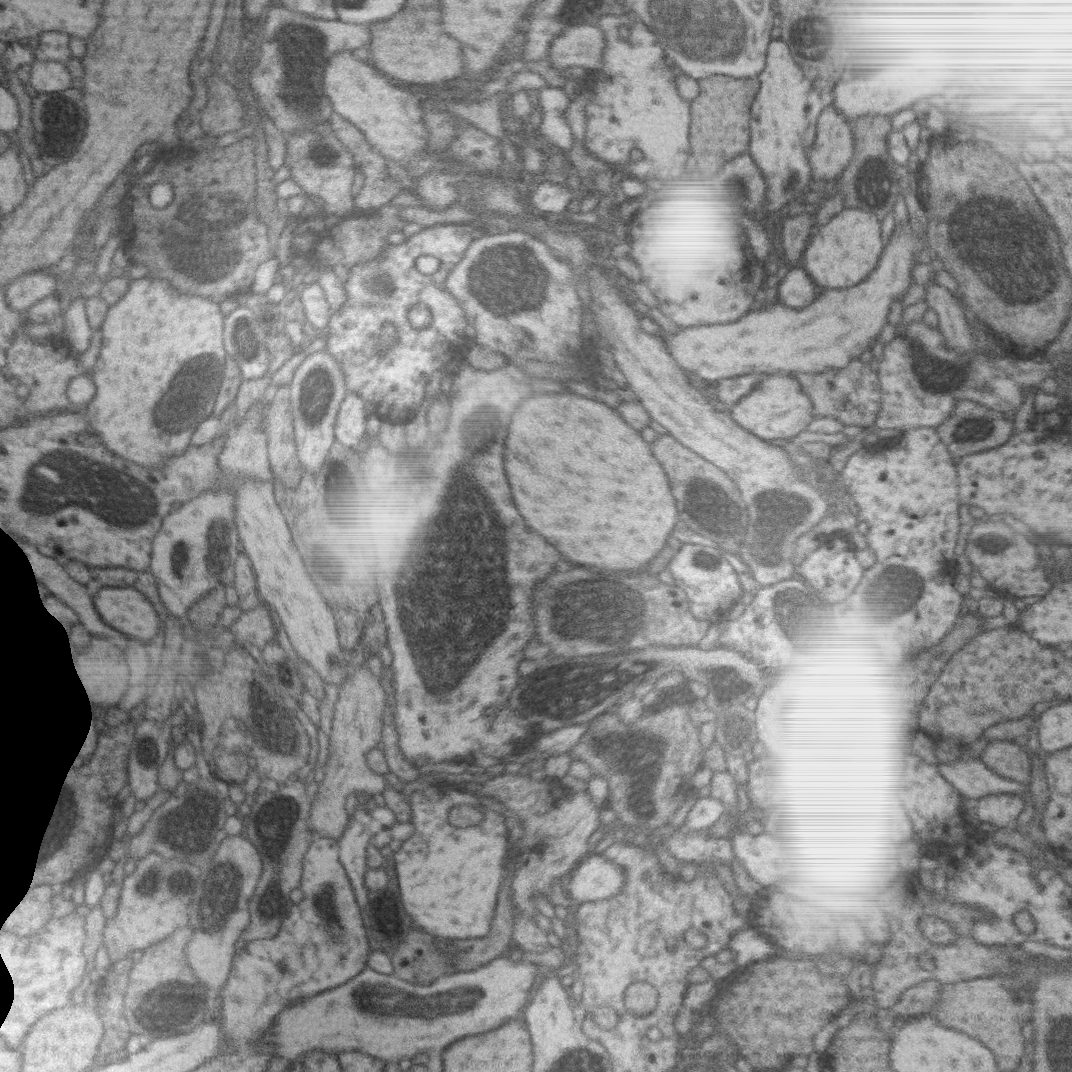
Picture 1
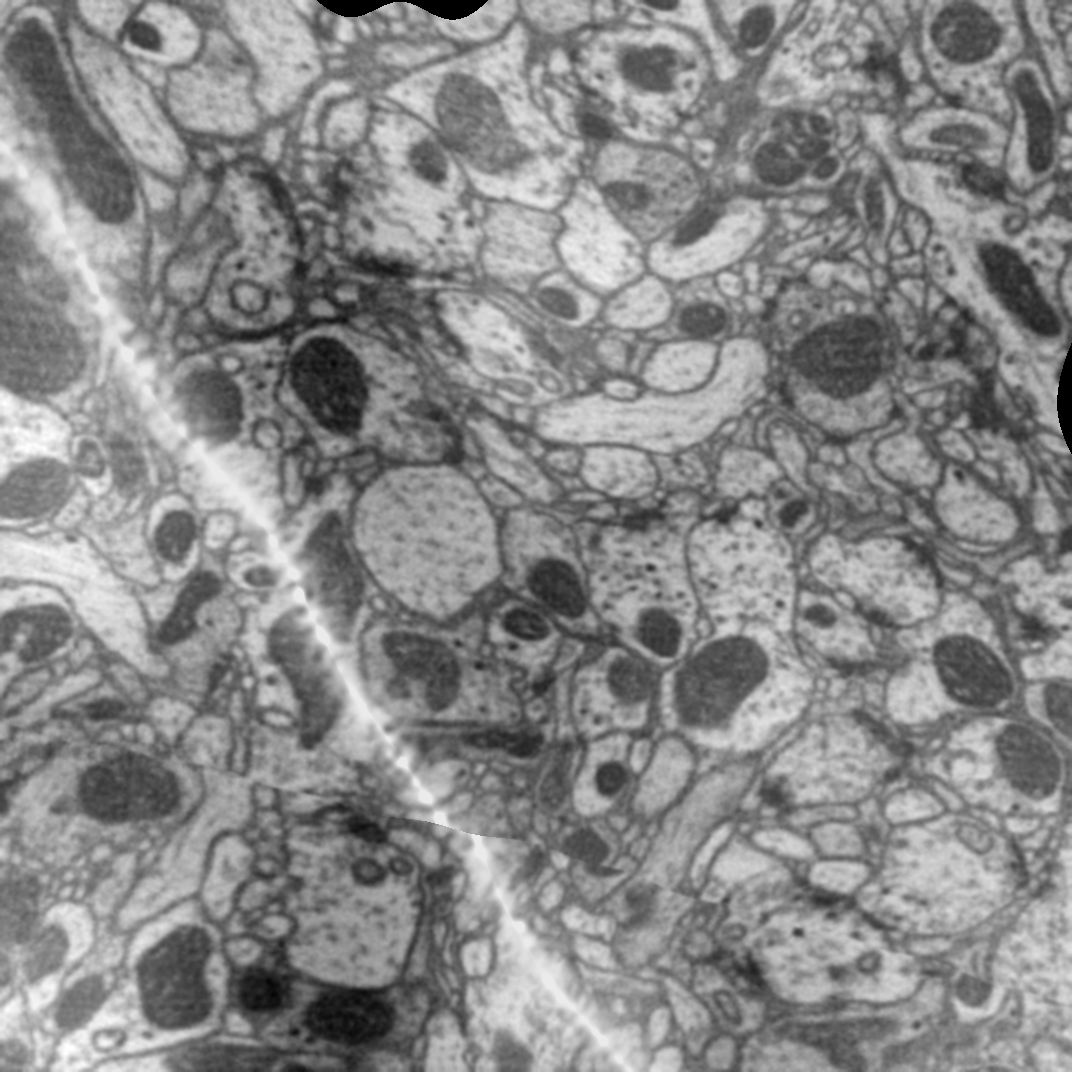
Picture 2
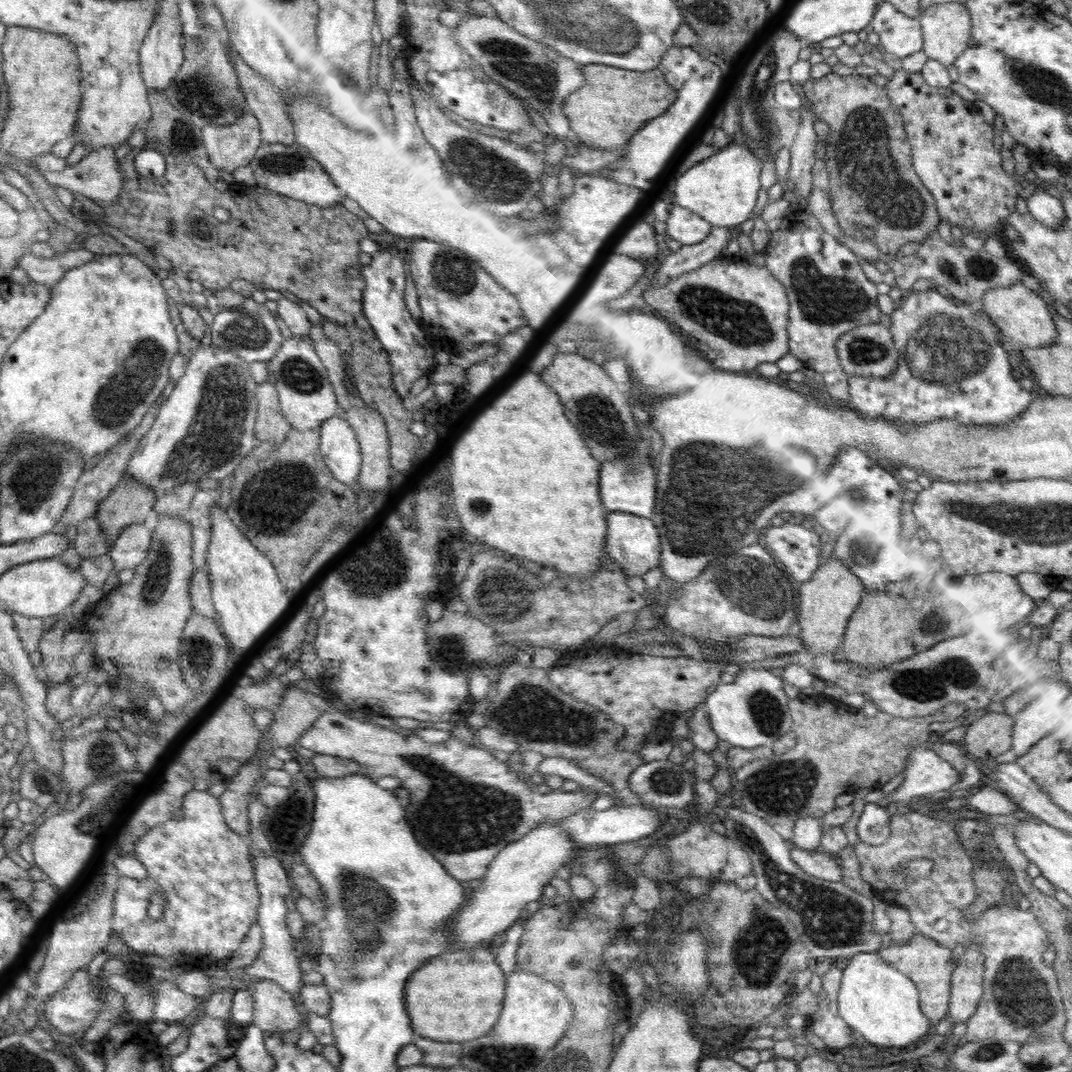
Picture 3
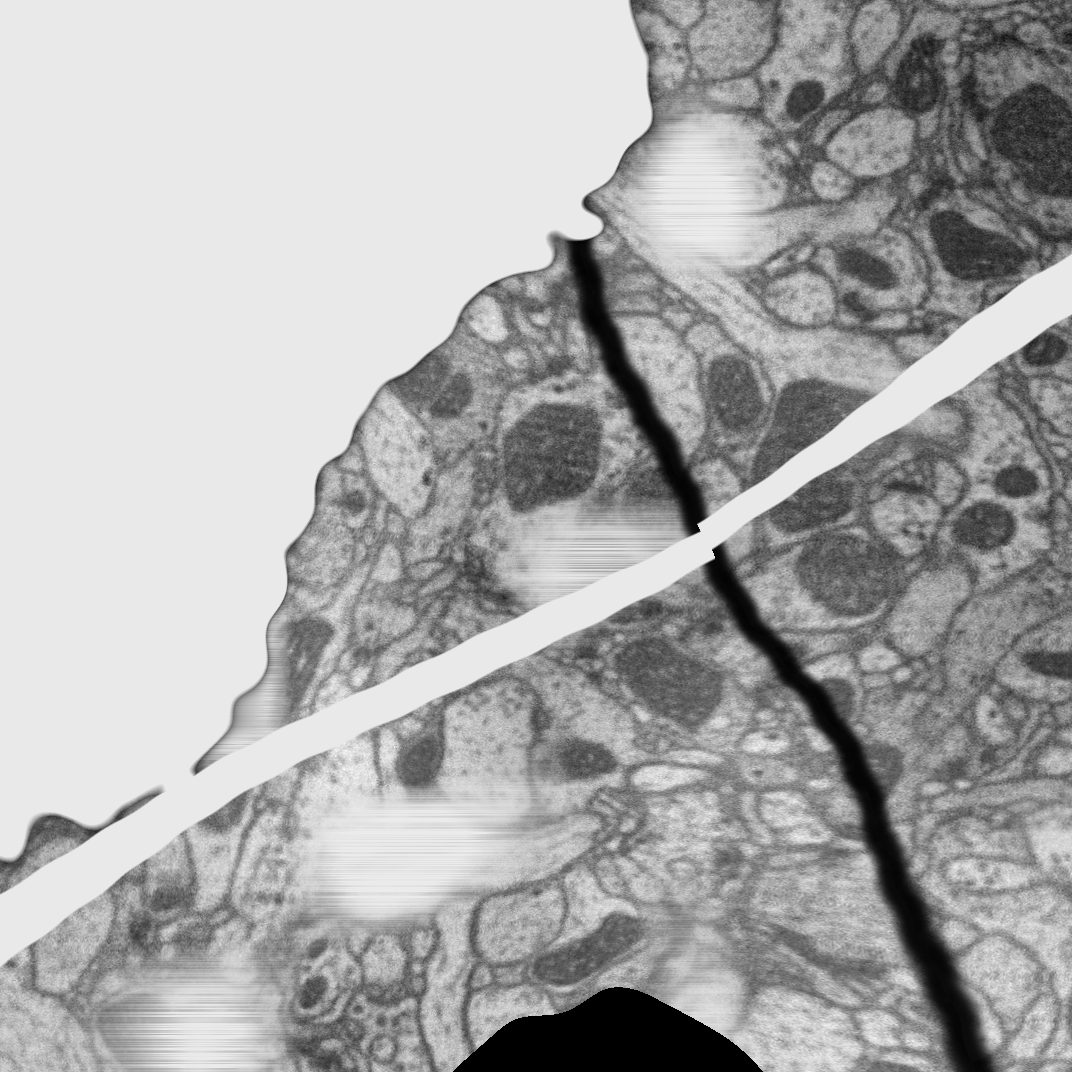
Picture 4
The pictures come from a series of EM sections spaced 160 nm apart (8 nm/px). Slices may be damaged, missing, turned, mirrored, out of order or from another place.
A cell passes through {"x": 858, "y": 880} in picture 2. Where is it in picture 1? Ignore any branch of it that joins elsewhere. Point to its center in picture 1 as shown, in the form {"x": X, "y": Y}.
{"x": 1002, "y": 810}

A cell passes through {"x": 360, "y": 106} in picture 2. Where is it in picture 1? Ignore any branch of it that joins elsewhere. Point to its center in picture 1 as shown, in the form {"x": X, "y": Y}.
{"x": 583, "y": 45}

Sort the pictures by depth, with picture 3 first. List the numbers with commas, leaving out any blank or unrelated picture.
3, 4, 1, 2

